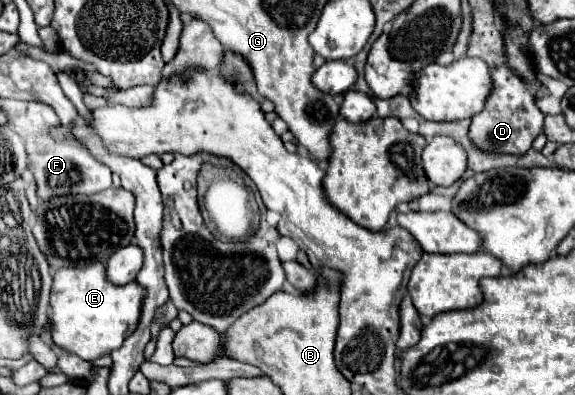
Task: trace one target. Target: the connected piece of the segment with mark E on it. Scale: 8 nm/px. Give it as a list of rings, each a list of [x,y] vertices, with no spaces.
[[[100,262],[88,268],[60,268],[54,274],[50,292],[50,334],[56,348],[76,354],[82,360],[96,360],[110,354],[138,326],[142,296],[144,290],[136,282],[126,286],[110,284],[104,278]]]

